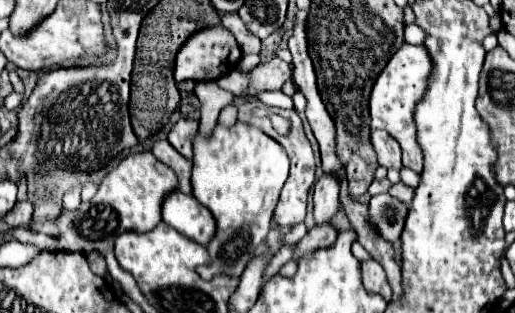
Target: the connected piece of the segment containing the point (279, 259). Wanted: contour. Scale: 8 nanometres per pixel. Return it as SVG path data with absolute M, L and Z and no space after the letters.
M294 245L292 247L284 247L284 249L280 249L276 255L274 255L274 261L270 261L272 265L270 265L270 269L266 269L266 281L268 281L268 277L274 277L276 273L278 273L278 269L286 263L286 261L290 261L290 257L292 257L292 251L294 251Z

